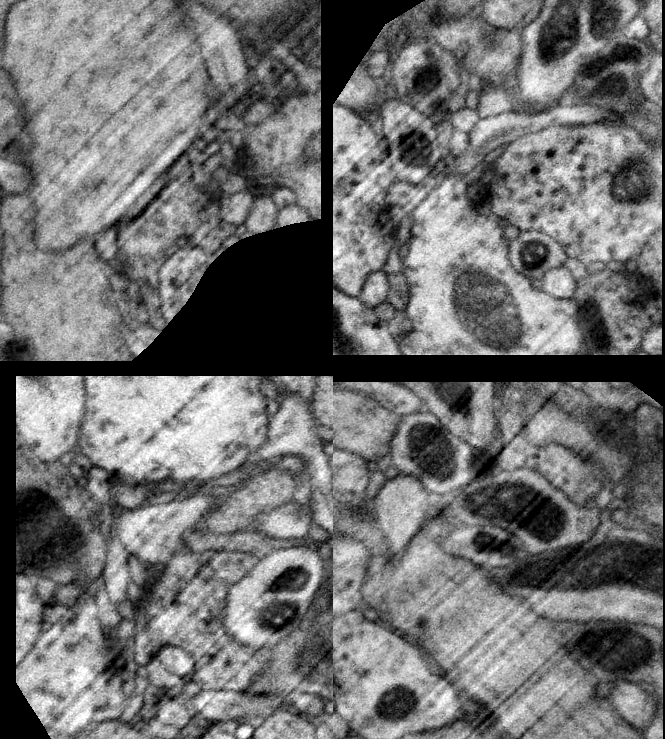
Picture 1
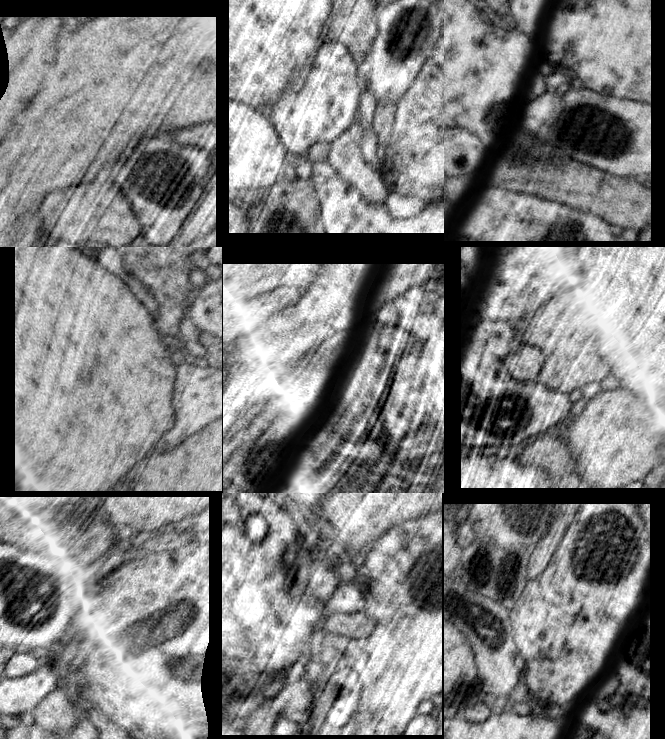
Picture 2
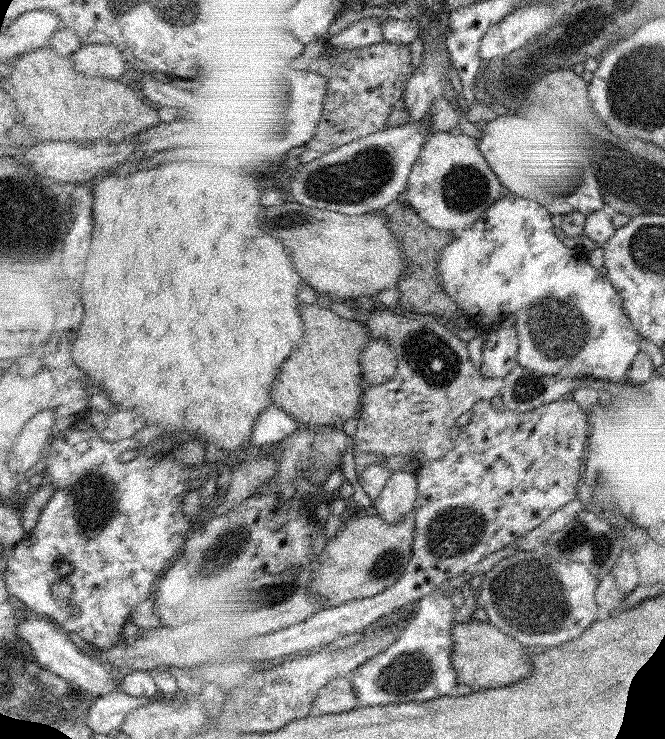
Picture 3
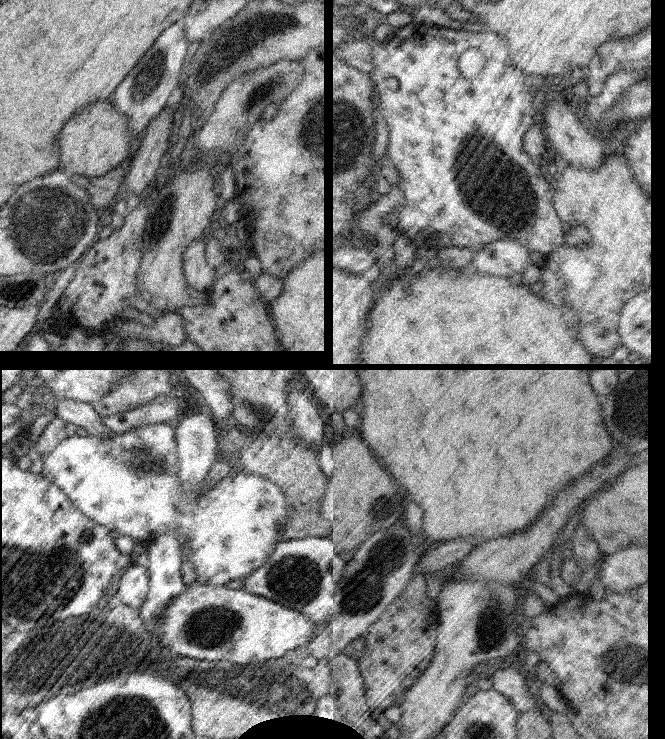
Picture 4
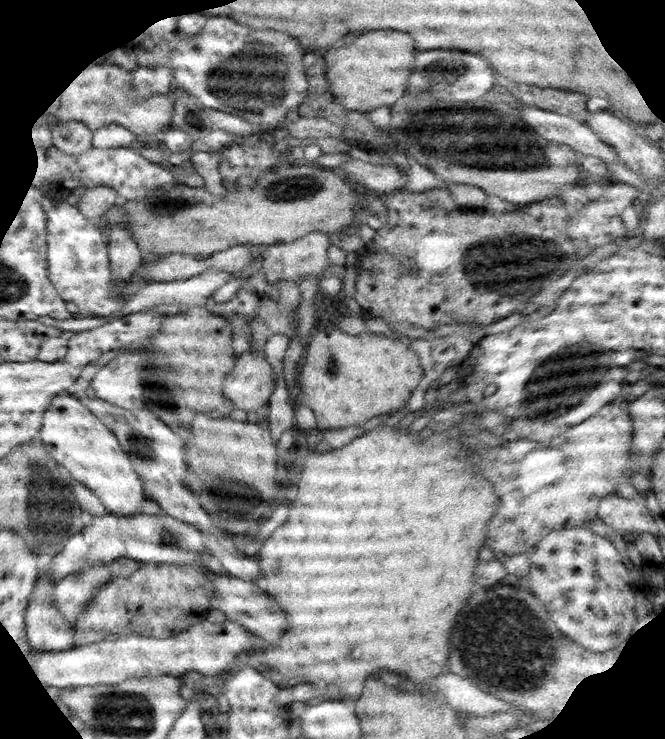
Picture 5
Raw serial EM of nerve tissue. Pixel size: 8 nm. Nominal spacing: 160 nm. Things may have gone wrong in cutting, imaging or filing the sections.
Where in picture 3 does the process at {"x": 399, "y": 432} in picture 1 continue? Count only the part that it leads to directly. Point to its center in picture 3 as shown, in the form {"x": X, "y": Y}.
{"x": 414, "y": 669}

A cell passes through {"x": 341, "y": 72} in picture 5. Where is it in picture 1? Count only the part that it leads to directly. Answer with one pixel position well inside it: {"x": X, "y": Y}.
{"x": 353, "y": 422}

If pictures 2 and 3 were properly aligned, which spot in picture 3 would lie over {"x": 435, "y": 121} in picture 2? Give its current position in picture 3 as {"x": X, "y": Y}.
{"x": 337, "y": 110}

